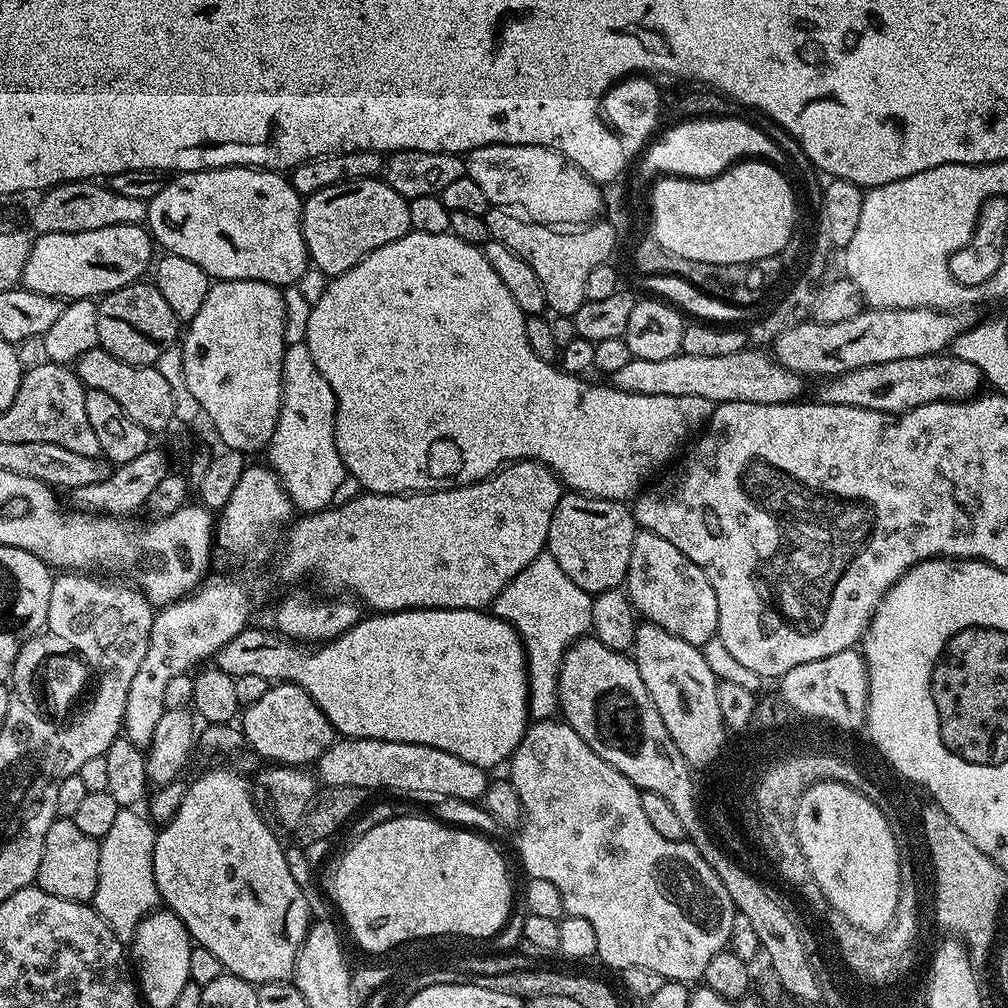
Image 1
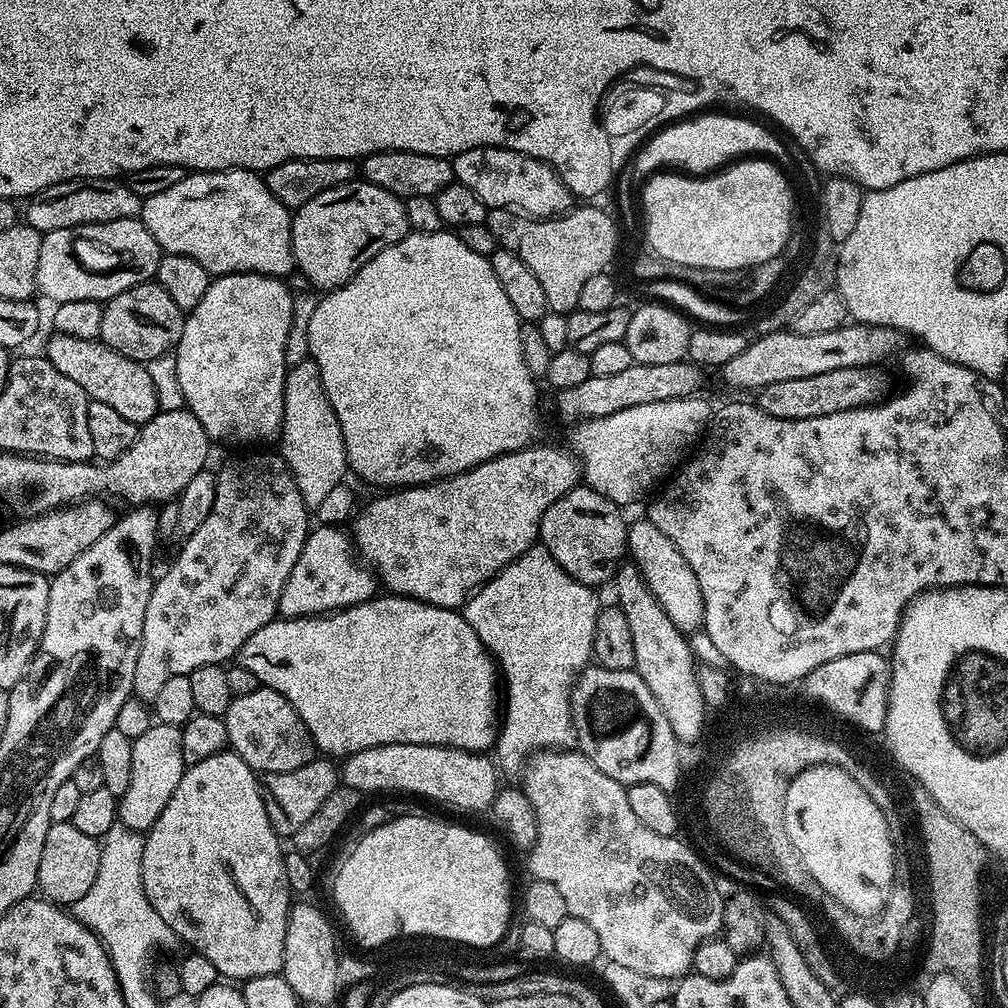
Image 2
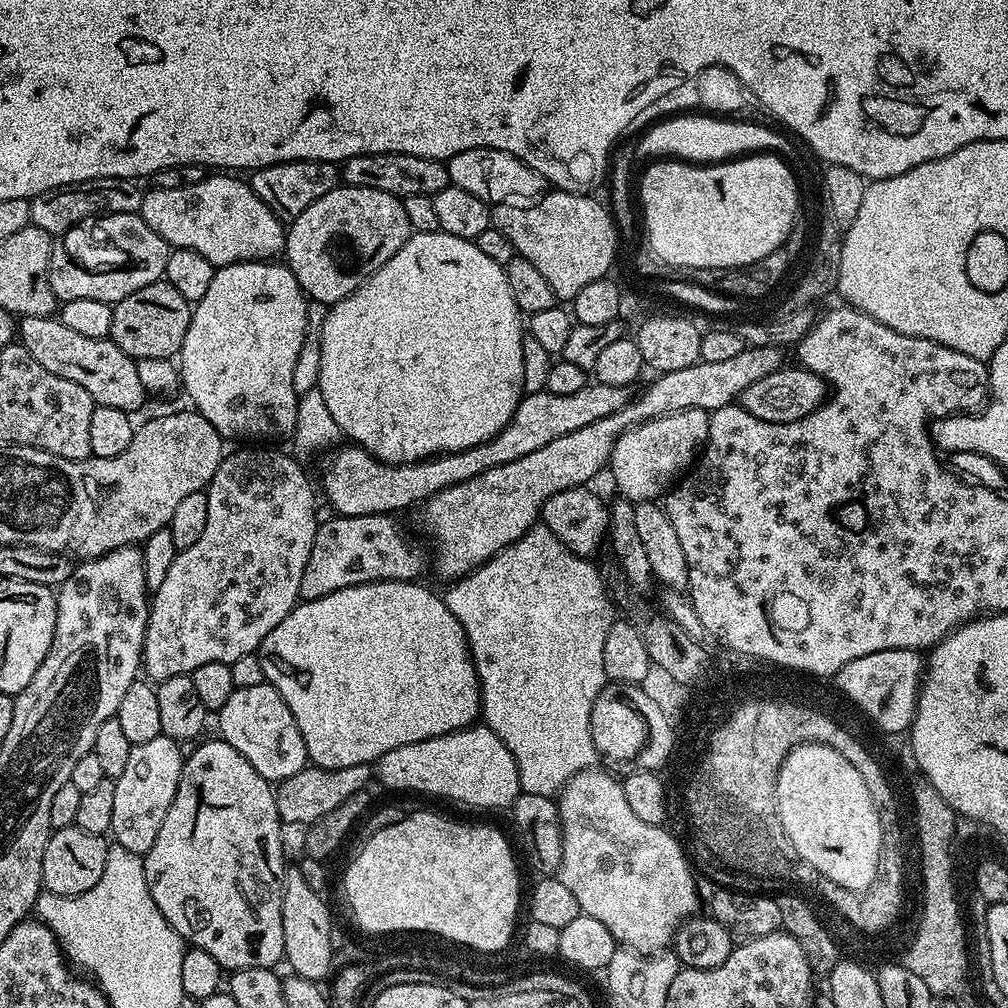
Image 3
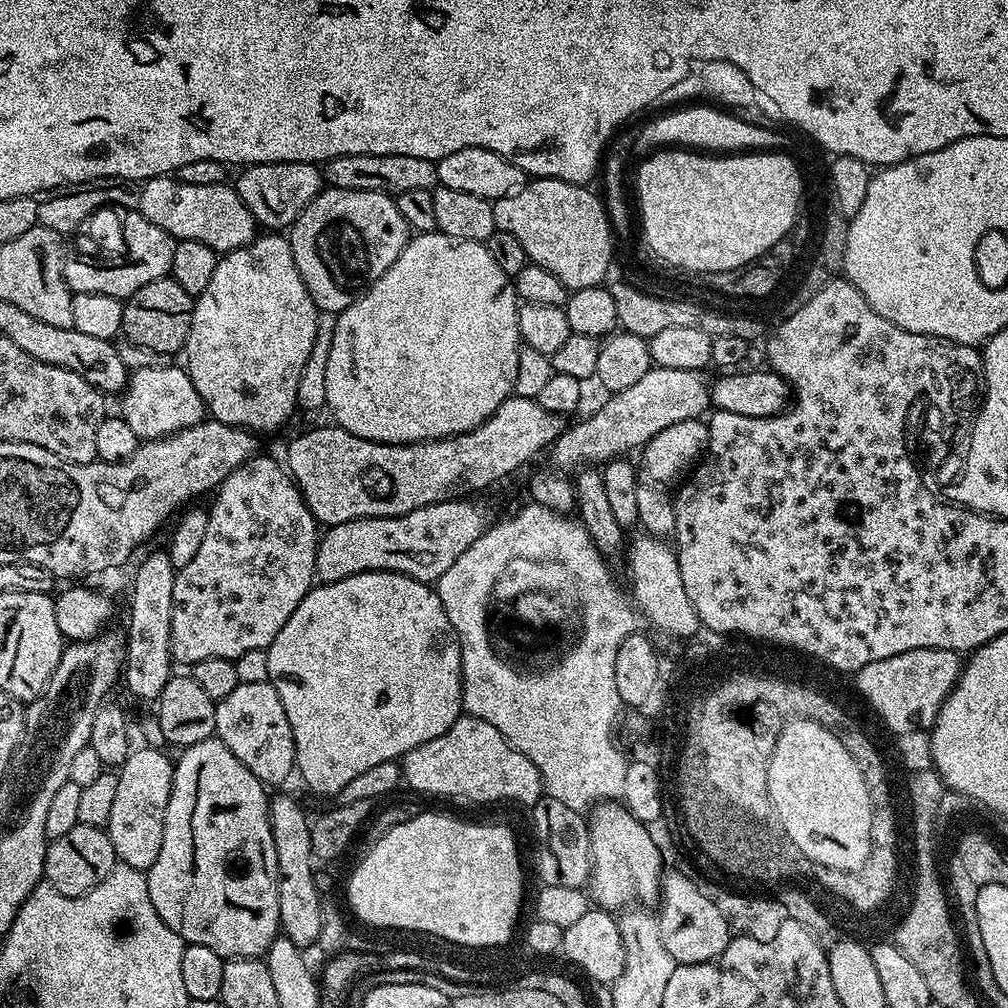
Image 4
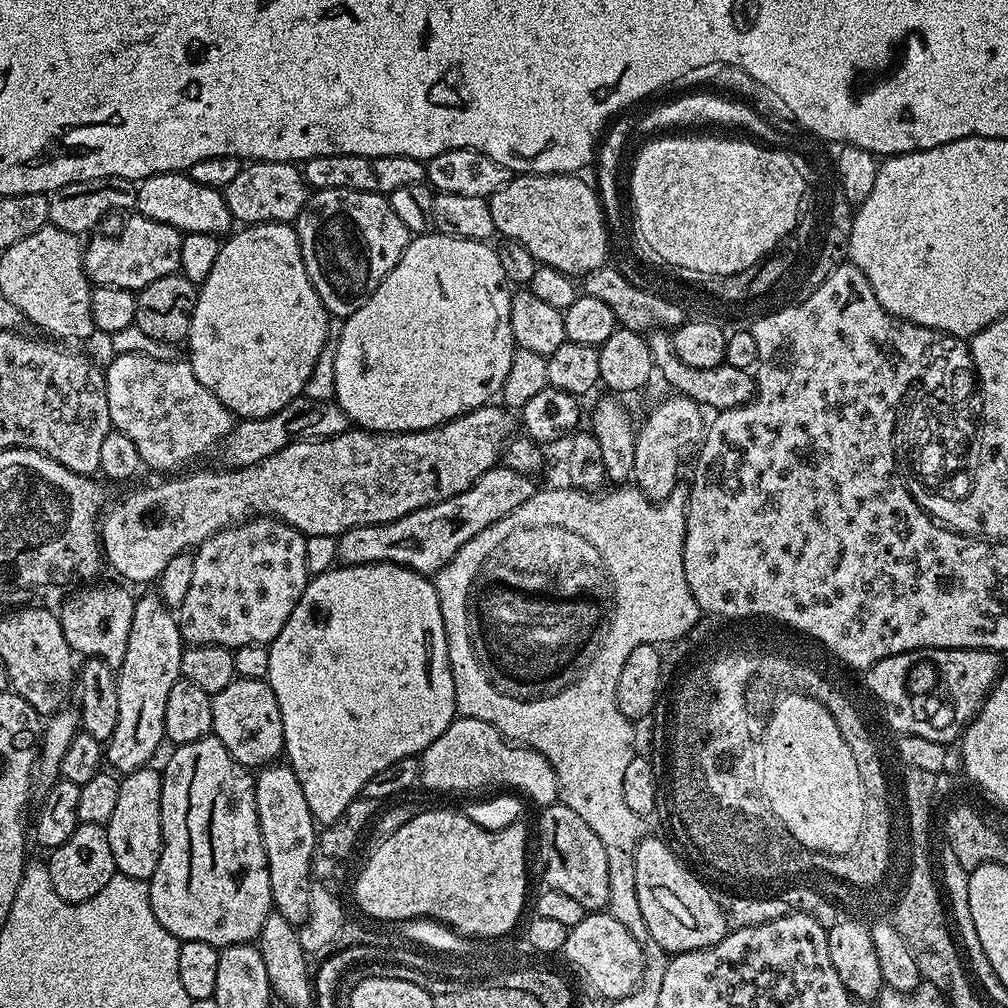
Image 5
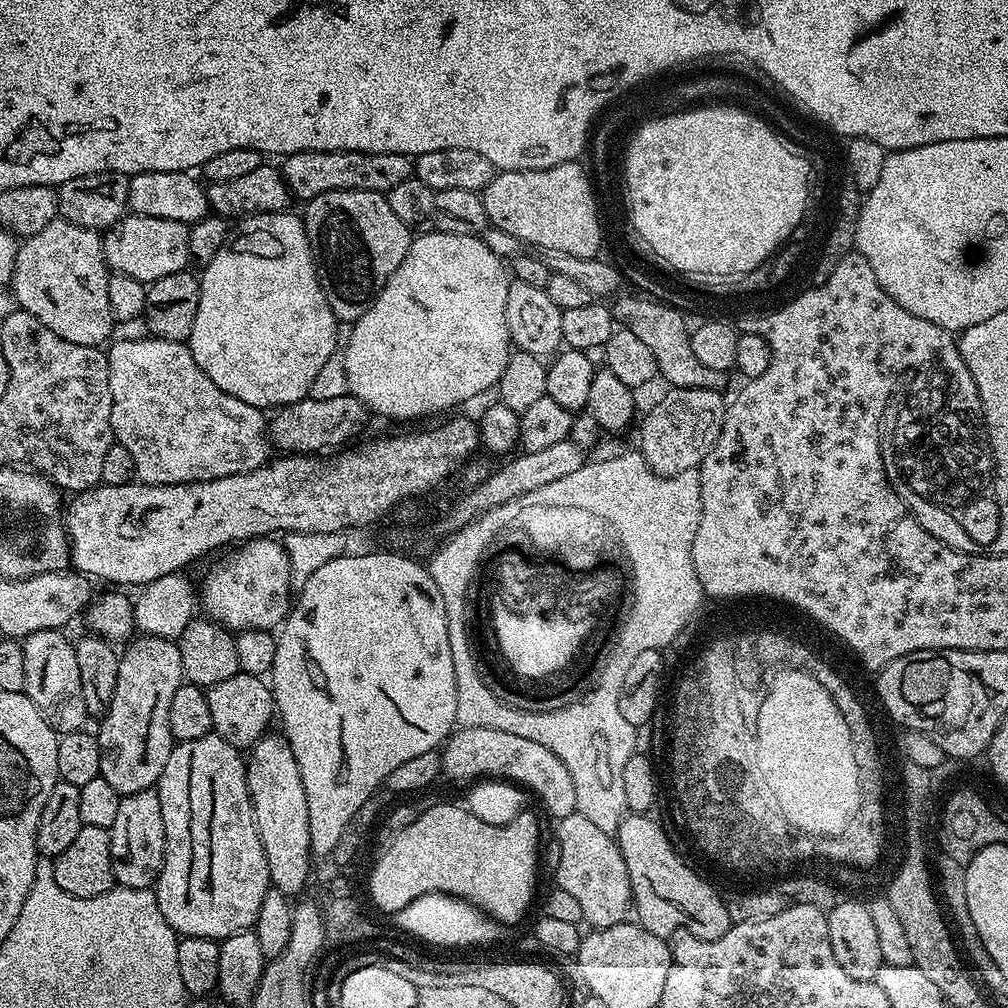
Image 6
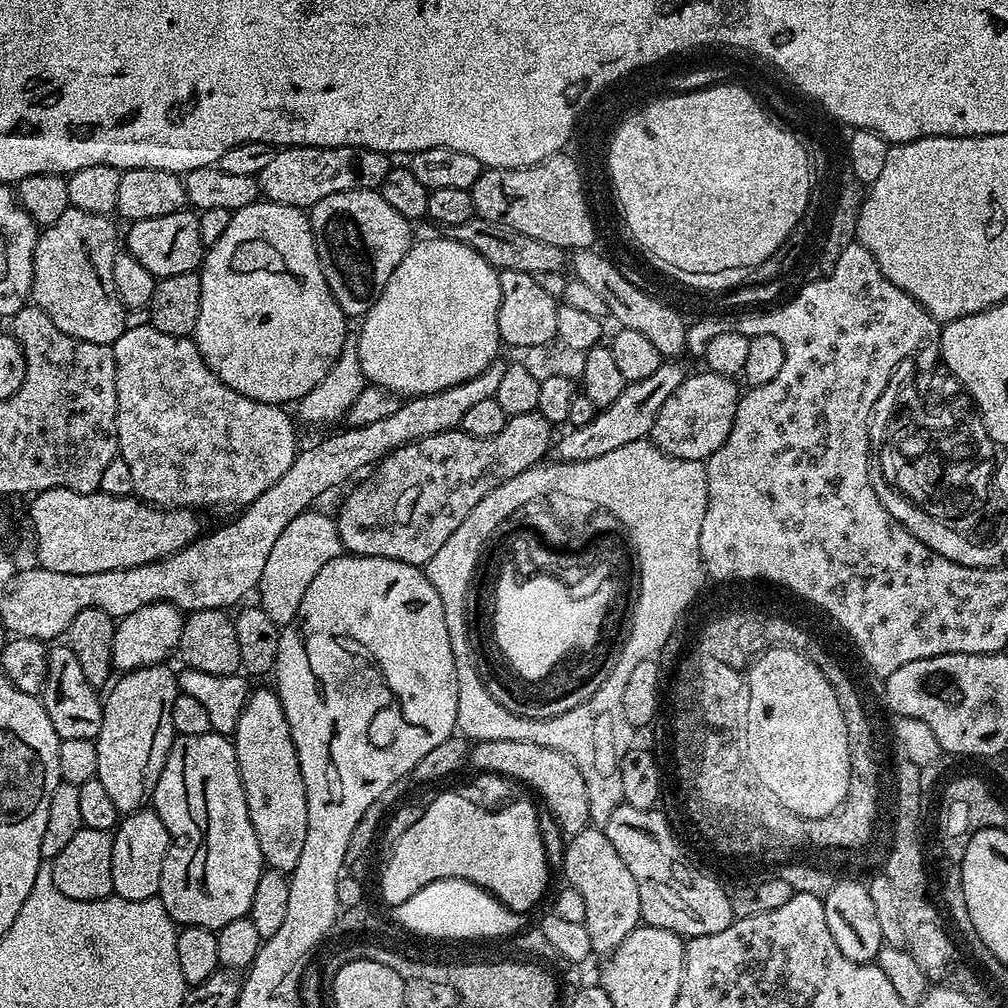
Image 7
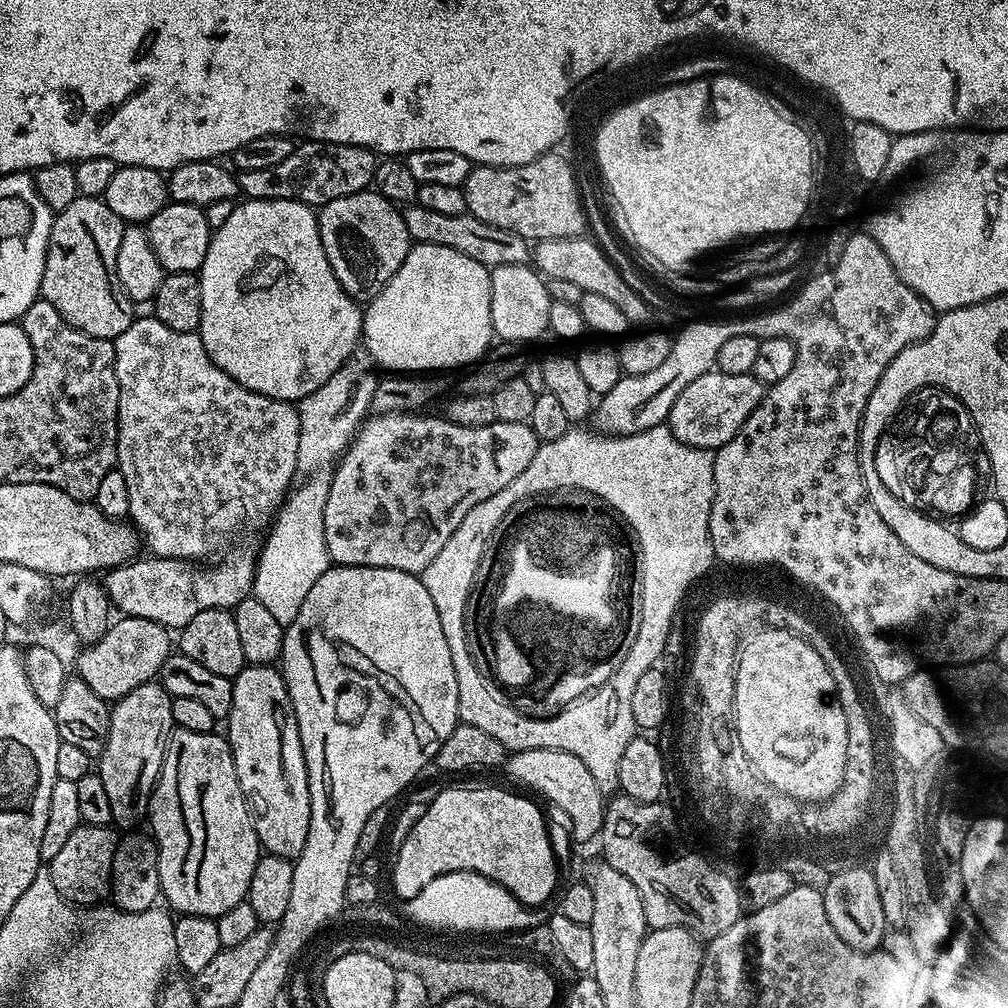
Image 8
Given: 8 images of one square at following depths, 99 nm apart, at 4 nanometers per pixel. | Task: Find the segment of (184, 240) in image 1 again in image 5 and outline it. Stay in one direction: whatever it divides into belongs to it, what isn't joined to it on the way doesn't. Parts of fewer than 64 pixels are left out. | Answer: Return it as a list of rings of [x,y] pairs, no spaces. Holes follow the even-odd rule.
[[[163,172],[139,181],[135,211],[151,220],[166,222],[182,234],[201,232],[223,237],[234,228],[234,221],[224,201],[223,191],[219,188],[198,186],[198,182],[191,180],[184,172]]]

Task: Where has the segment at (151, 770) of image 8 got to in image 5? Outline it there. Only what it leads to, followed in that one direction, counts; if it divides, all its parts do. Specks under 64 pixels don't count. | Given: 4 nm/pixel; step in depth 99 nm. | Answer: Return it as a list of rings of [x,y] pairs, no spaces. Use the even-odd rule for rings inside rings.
[[[152,594],[152,596],[144,596],[135,601],[133,617],[131,619],[131,627],[129,634],[129,641],[126,645],[126,654],[122,659],[122,666],[119,671],[116,672],[116,685],[118,686],[118,726],[114,726],[114,734],[106,742],[106,760],[109,765],[117,773],[127,774],[138,770],[139,768],[151,765],[152,755],[160,748],[160,743],[165,743],[166,737],[164,735],[164,719],[166,718],[166,698],[170,698],[170,689],[173,688],[174,682],[181,679],[180,667],[182,666],[182,654],[184,653],[186,645],[182,637],[180,637],[180,622],[174,615],[173,609],[165,606],[159,595]]]

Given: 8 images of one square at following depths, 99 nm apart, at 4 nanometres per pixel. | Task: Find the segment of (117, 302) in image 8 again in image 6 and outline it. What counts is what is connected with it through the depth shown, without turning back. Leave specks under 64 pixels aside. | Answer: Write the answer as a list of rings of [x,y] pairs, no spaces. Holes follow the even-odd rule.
[[[57,218],[46,230],[38,230],[38,234],[19,241],[10,287],[20,303],[17,305],[34,314],[46,330],[54,330],[54,334],[66,338],[66,342],[94,348],[103,345],[103,340],[107,341],[112,335],[109,275],[101,233]]]

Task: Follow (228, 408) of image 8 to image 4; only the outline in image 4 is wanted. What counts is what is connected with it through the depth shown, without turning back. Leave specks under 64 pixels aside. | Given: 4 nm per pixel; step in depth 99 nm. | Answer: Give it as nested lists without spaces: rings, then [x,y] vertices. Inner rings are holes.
[[[172,362],[150,366],[148,369],[133,371],[128,377],[128,386],[119,397],[119,415],[130,425],[130,430],[141,441],[160,440],[172,436],[205,419],[206,409],[194,382],[183,367],[175,368]]]

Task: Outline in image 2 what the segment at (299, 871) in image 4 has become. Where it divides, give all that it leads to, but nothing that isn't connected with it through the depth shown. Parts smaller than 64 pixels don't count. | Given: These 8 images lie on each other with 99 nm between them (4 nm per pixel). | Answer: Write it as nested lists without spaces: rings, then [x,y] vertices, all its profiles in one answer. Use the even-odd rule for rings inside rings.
[[[293,903],[288,914],[284,966],[282,974],[290,982],[290,990],[305,1004],[328,1004],[337,999],[338,970],[336,956],[332,956],[332,944],[338,933],[332,929],[328,916],[312,904]]]

